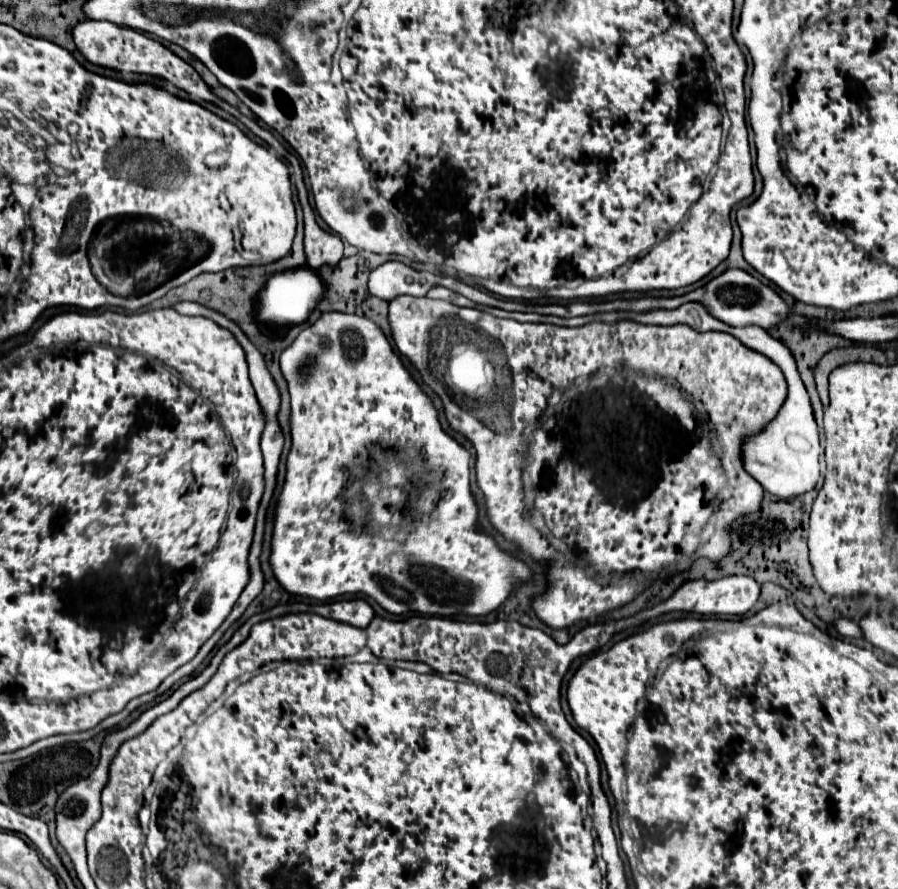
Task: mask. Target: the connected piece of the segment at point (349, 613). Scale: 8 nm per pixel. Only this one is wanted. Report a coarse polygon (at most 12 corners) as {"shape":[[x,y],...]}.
{"shape":[[365,599],[317,603],[317,615],[367,627],[375,613]]}

